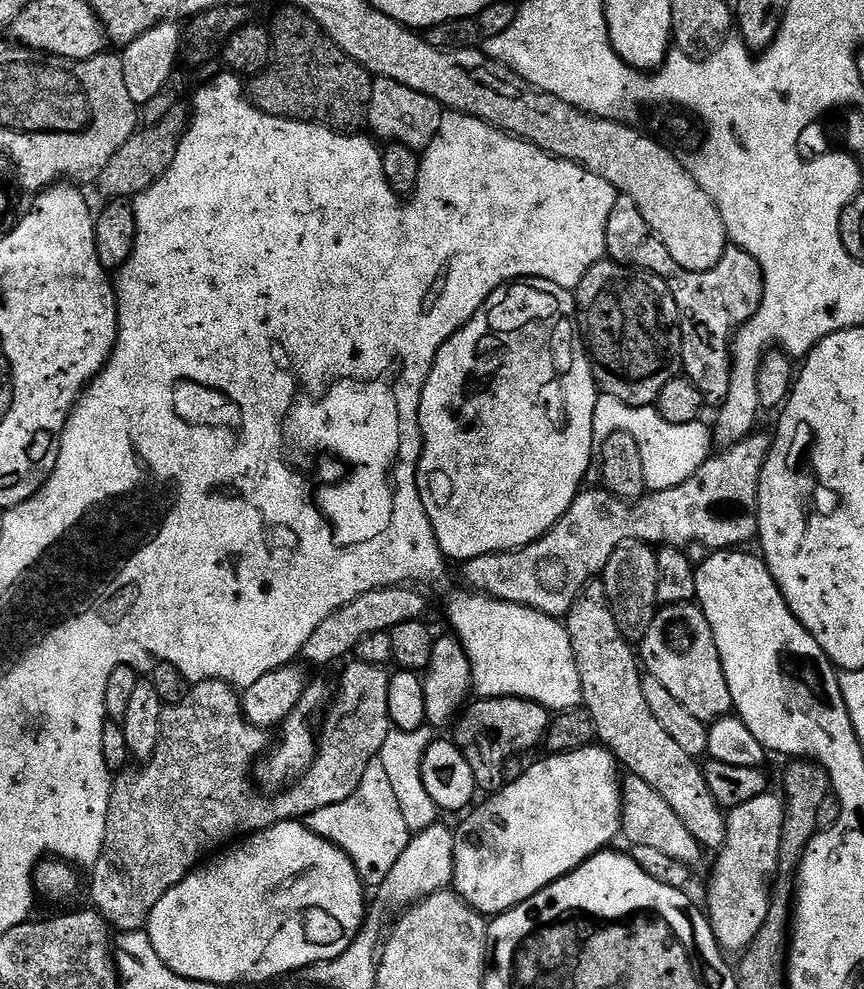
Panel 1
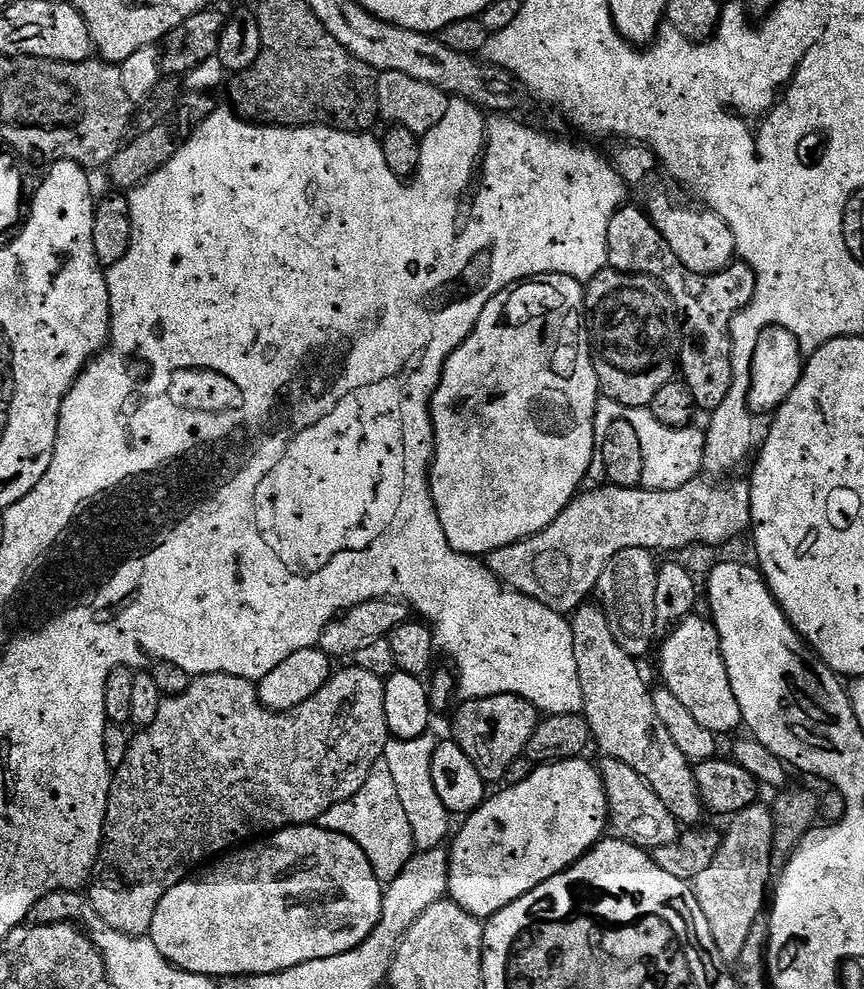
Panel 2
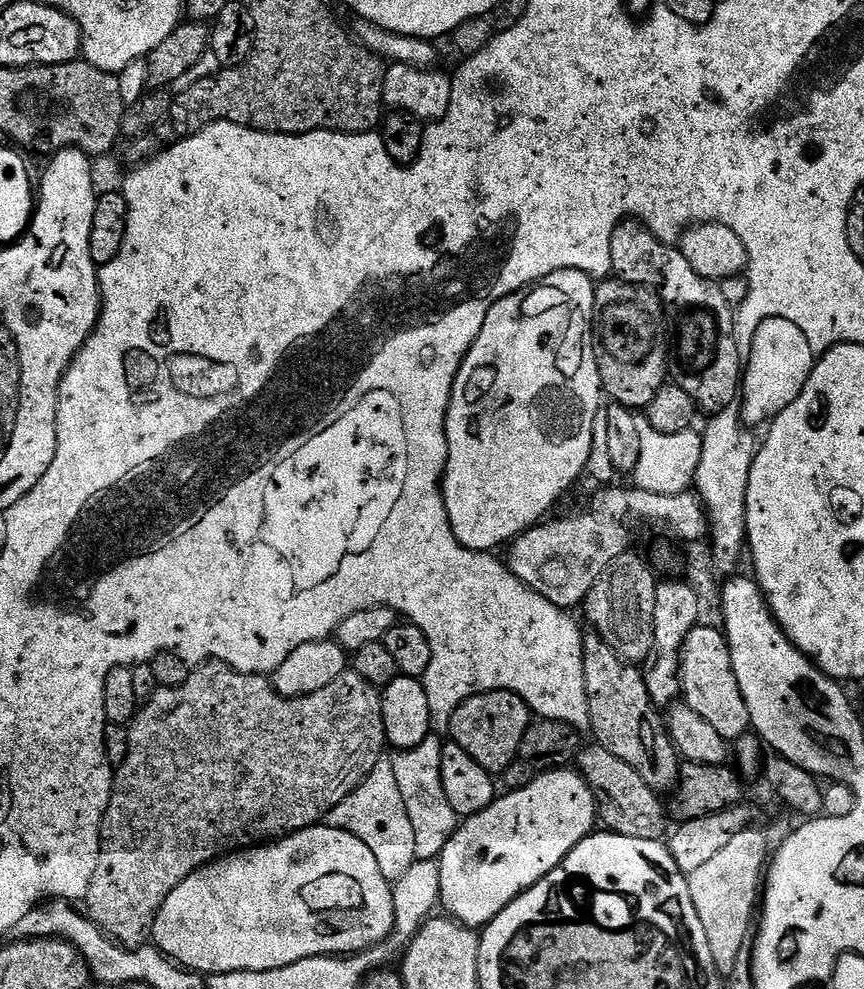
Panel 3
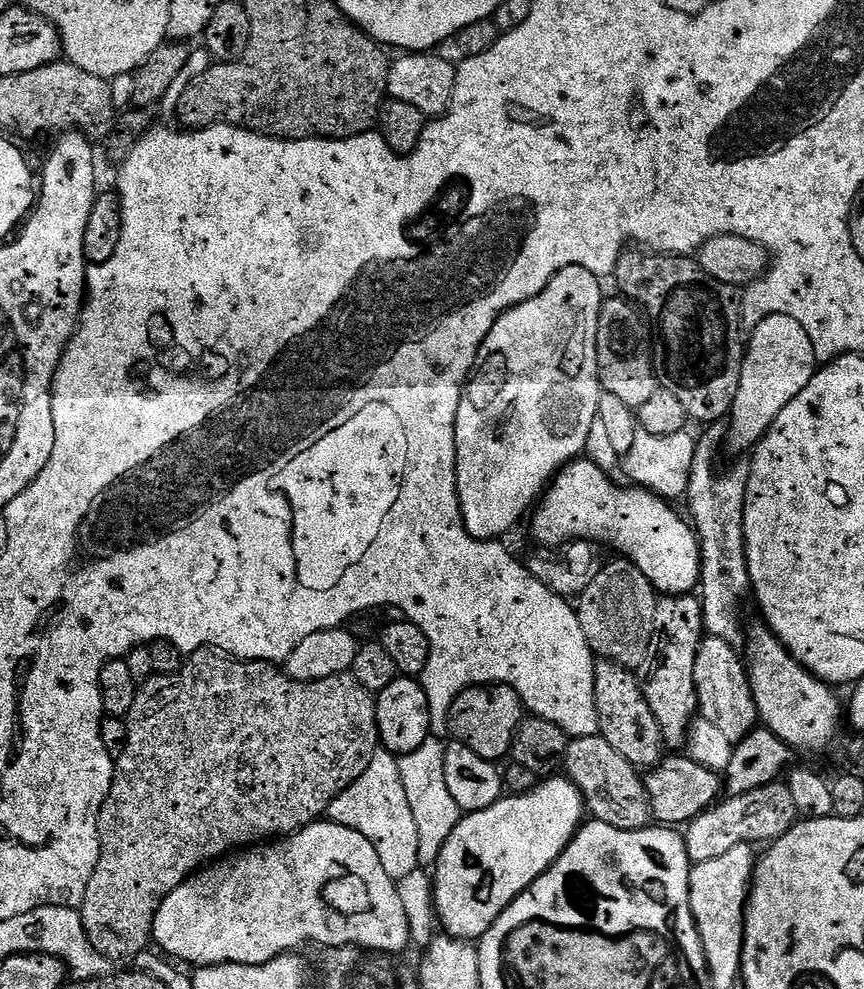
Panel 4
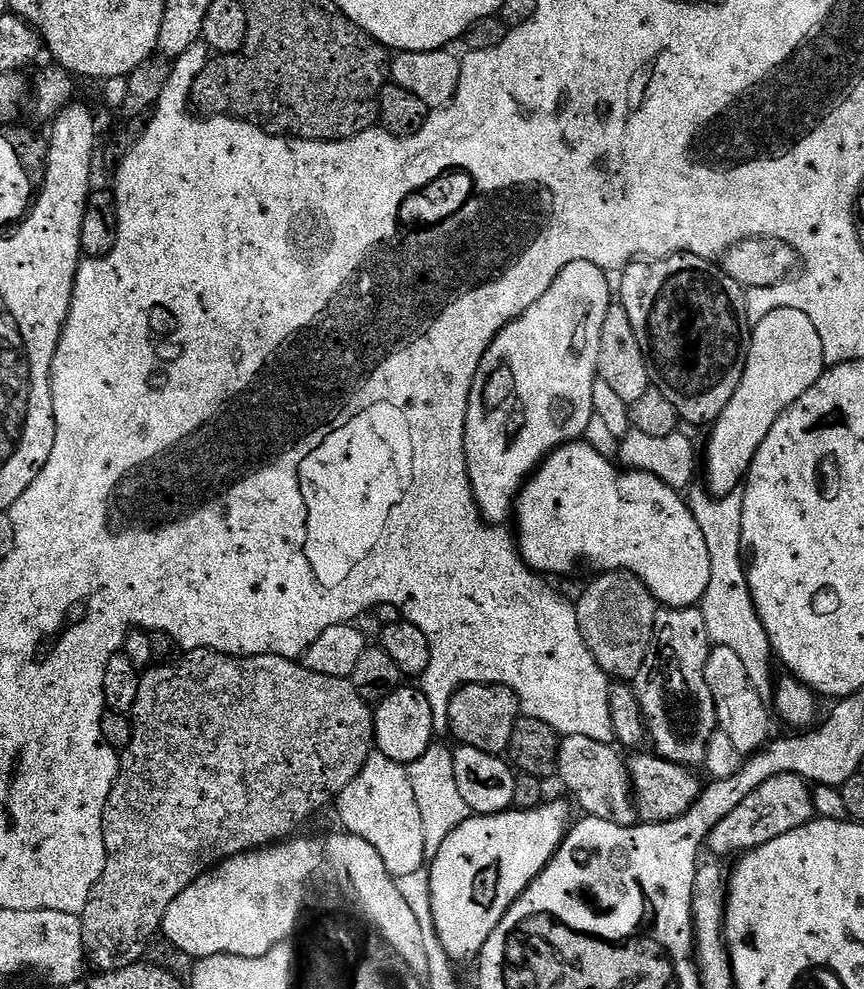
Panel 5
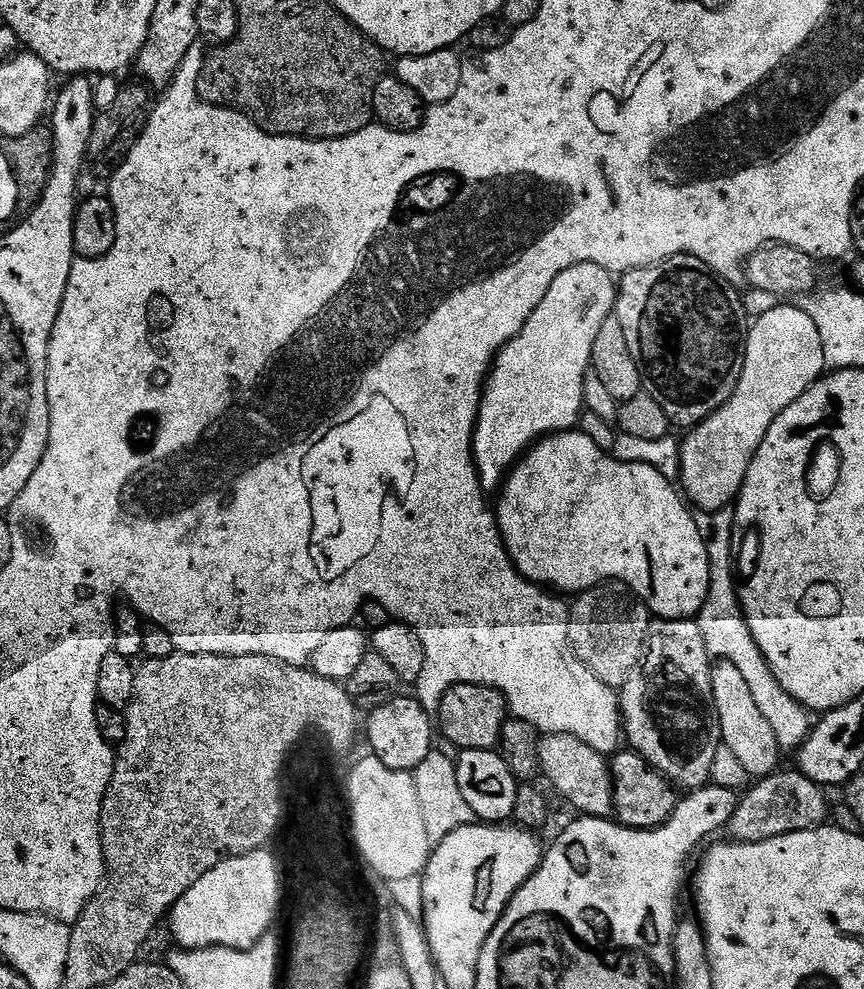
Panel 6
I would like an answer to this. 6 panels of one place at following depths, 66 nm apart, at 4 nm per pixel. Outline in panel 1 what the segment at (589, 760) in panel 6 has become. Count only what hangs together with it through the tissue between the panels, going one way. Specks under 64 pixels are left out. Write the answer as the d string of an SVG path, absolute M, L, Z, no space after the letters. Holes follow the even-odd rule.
M628 774L625 777L620 794L620 826L623 839L628 839L629 845L650 846L653 850L662 850L662 854L666 854L668 858L695 866L700 860L702 849L694 834L686 830L685 824L678 819L678 814L674 814L674 810L670 810L670 805L660 797L658 790L653 790L637 776Z

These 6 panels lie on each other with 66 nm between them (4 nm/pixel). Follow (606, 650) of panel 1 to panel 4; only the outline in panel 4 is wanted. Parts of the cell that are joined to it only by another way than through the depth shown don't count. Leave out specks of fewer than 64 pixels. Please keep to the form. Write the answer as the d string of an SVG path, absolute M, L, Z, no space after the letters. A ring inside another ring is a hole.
M600 660L596 665L596 682L594 684L594 694L596 705L598 706L598 722L600 723L599 735L606 738L606 742L610 742L610 746L614 746L614 750L618 750L618 754L622 754L622 758L626 758L626 762L630 762L638 770L651 770L656 767L666 756L666 745L662 738L662 730L658 726L658 718L654 718L654 710L650 710L650 702L646 702L644 697L644 689L641 681L638 679L637 673L631 668L623 668L621 664L616 664L613 660Z

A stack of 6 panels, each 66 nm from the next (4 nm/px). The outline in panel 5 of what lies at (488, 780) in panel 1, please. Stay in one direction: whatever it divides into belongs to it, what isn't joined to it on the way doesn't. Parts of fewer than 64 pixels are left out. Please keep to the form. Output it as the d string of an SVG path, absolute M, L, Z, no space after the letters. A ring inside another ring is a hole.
M472 684L453 694L446 727L452 731L457 745L500 756L507 753L510 734L514 734L514 726L520 715L520 703L509 688L498 684Z

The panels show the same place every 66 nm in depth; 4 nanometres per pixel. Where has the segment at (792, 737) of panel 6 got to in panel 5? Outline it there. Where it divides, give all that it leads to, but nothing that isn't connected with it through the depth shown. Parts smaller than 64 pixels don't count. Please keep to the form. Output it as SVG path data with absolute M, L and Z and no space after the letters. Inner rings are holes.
M700 487L701 489L695 488L691 489L691 492L693 491L692 498L690 497L691 512L698 524L698 530L702 532L702 537L705 538L710 560L709 585L706 586L704 597L698 605L700 617L704 620L704 632L715 647L734 650L734 654L738 654L738 659L742 662L753 690L759 694L764 694L767 688L769 687L769 691L774 684L773 680L769 679L772 674L772 664L774 665L774 653L768 643L768 635L764 632L760 619L756 617L756 608L752 605L752 592L748 589L746 560L745 557L744 560L740 557L740 548L742 552L740 527L742 526L743 495L739 491L734 491L728 496L717 498L705 491L703 487Z

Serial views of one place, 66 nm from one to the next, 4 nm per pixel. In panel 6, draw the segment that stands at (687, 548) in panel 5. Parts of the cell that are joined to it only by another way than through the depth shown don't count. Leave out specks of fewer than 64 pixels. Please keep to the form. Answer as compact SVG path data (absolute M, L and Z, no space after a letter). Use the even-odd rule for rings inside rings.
M580 431L556 432L552 436L546 436L544 439L536 441L512 465L507 473L506 479L498 492L500 501L494 504L494 511L496 524L500 528L500 537L504 540L504 548L508 552L508 557L512 560L512 565L533 584L541 585L548 590L555 590L557 593L572 592L571 594L579 594L596 584L618 580L621 584L625 584L647 606L649 613L657 619L687 620L697 617L706 600L706 594L709 592L708 544L706 539L704 540L697 522L692 520L691 514L688 513L689 505L682 499L677 485L665 476L660 469L653 467L652 464L621 462L605 449L604 453L586 433Z

